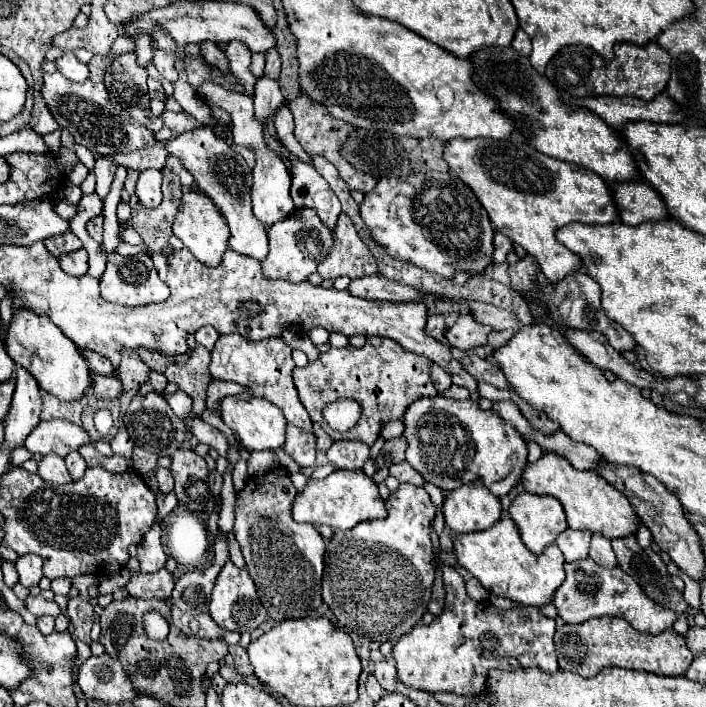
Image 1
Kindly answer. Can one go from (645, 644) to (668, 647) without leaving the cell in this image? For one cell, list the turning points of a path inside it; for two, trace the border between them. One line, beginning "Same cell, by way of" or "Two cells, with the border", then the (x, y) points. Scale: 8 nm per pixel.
Same cell, by way of (657, 649)

